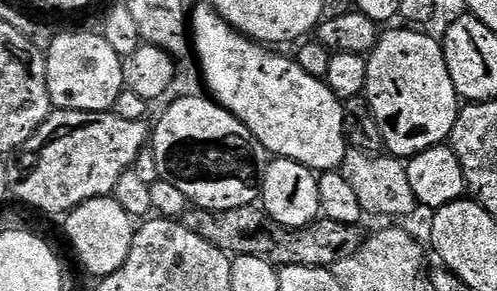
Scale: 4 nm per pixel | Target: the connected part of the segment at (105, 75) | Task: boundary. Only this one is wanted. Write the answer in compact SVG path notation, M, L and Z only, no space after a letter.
M61 31L46 53L46 78L53 109L95 114L112 110L124 87L124 61L99 31Z

